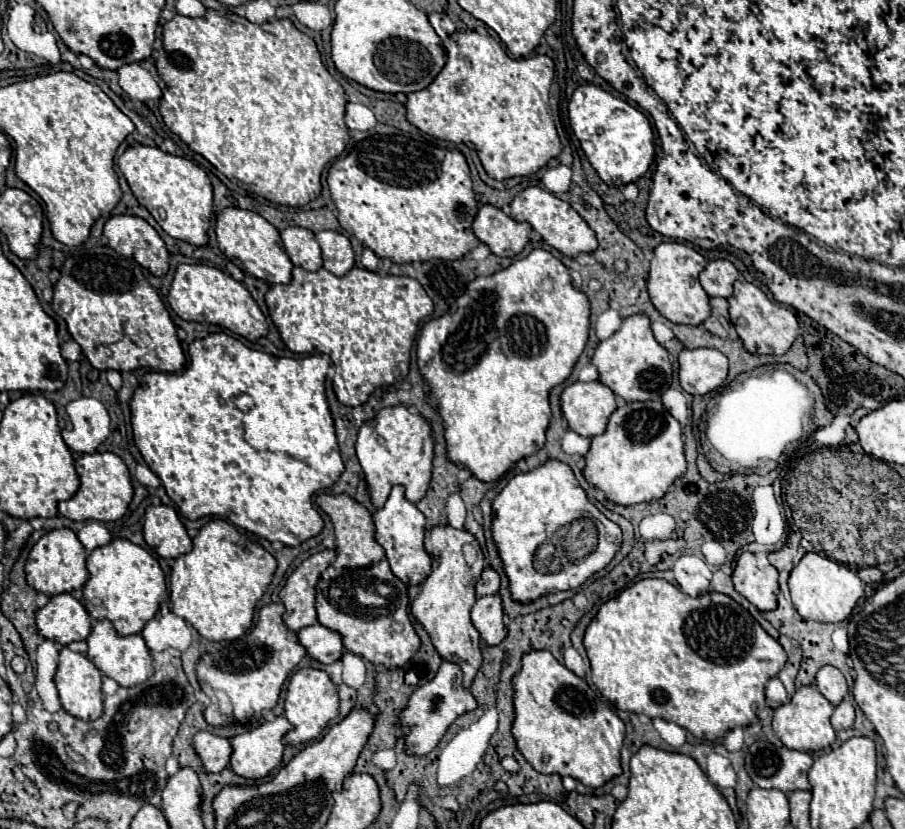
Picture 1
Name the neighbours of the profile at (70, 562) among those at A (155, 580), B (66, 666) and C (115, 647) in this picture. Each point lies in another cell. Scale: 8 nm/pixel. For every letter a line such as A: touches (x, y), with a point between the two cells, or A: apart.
A: touches (87, 569)
B: apart
C: apart

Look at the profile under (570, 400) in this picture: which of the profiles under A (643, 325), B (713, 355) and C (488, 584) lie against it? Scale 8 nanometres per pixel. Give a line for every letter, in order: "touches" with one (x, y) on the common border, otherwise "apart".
A: touches (608, 387)
B: apart
C: apart

